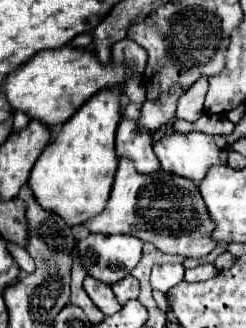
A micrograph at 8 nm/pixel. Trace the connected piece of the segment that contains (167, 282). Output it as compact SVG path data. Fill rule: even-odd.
M161 264L151 272L151 288L167 292L183 280L183 264Z

